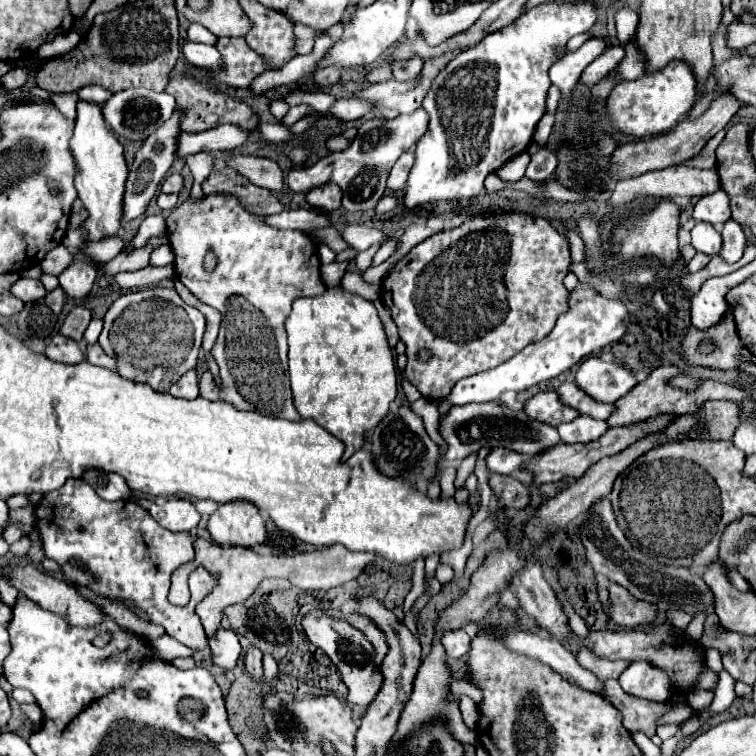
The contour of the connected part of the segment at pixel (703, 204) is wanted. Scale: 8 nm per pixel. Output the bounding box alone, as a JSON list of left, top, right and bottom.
[694,190,730,226]

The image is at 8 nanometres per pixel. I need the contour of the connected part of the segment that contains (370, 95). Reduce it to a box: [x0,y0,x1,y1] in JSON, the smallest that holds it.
[354,48,466,114]

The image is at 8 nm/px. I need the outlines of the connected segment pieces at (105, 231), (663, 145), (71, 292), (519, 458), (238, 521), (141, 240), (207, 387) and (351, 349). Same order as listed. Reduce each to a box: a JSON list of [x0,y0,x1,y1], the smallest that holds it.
[[62,100,128,248],[612,92,742,180],[58,252,98,298],[486,448,524,474],[208,502,266,548],[132,216,166,248],[200,370,220,400],[286,286,396,458]]

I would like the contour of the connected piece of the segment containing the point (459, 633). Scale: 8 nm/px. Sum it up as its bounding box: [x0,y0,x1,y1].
[442,630,470,658]

